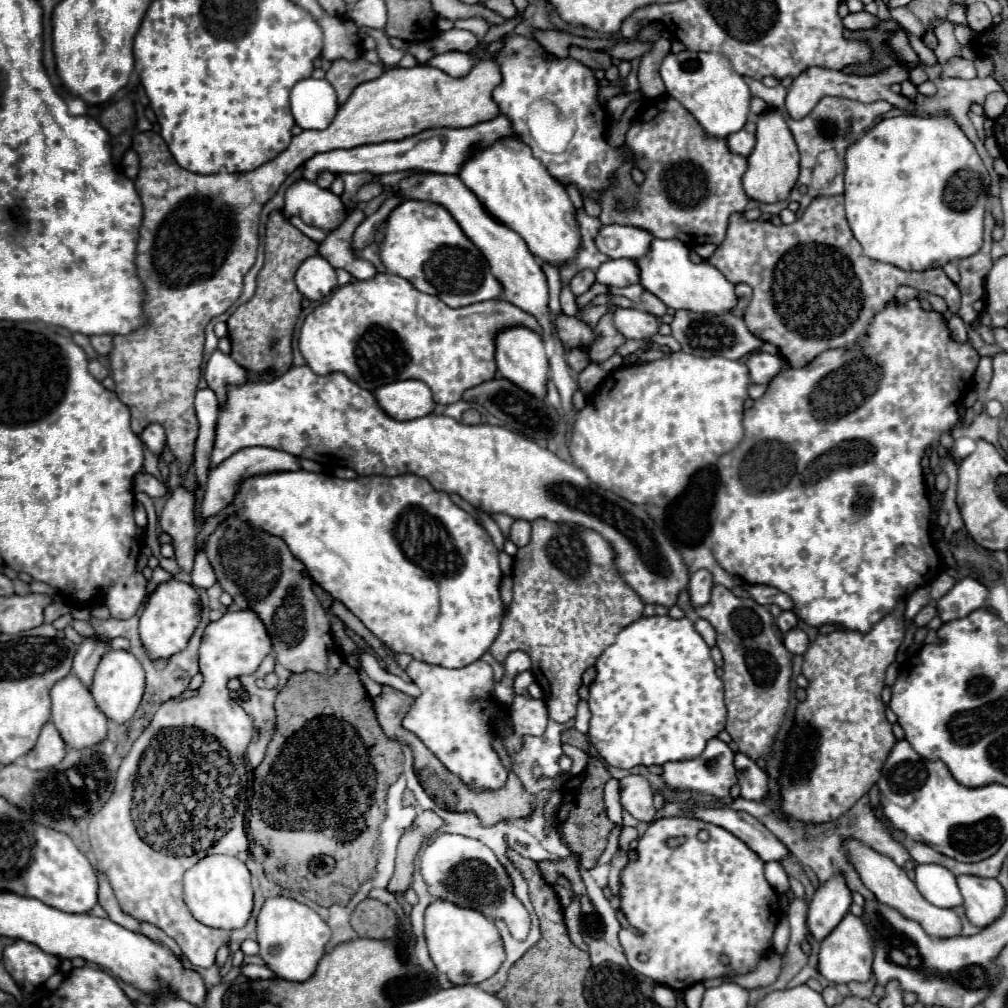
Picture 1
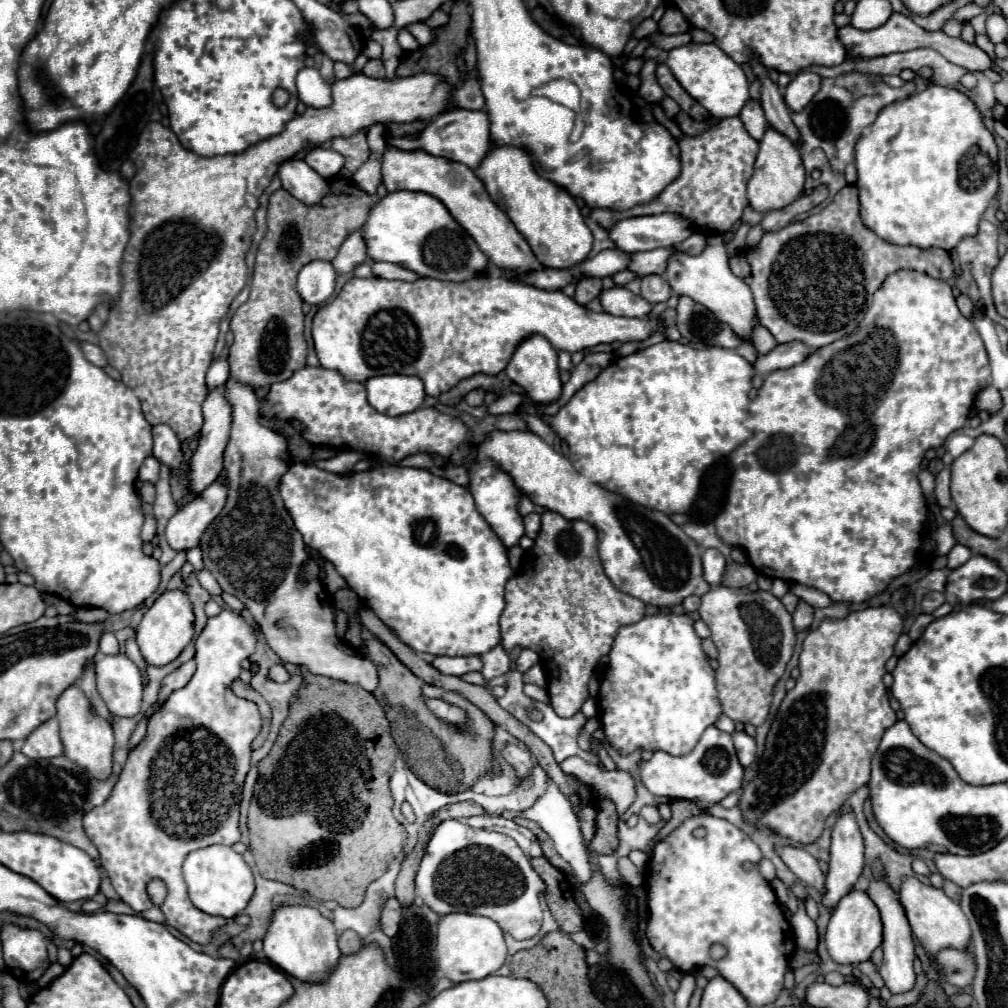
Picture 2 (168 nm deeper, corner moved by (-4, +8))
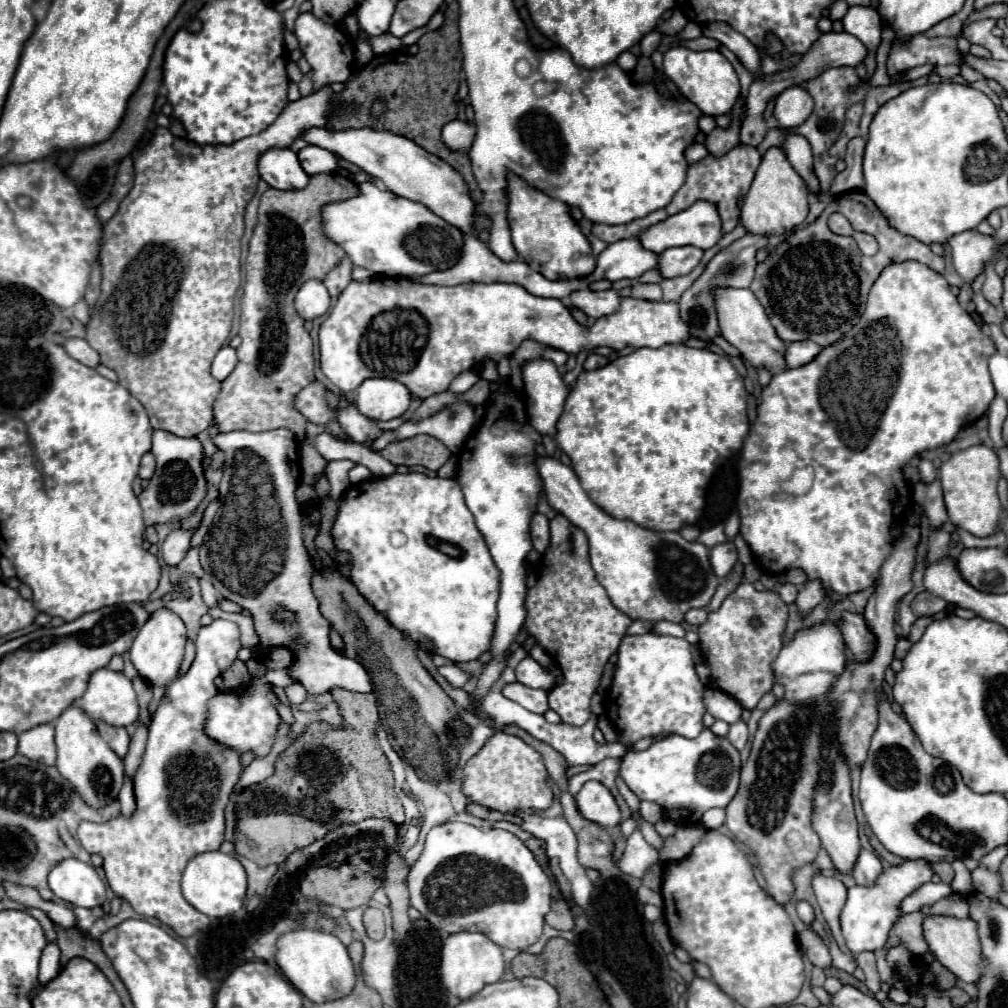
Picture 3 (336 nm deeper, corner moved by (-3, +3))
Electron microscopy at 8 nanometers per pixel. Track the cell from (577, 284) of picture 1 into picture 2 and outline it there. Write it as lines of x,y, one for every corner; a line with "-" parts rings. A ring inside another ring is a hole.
584,277
576,285
574,301
578,305
588,305
594,297
598,297
600,291
602,291
602,281
600,279
596,279
596,277

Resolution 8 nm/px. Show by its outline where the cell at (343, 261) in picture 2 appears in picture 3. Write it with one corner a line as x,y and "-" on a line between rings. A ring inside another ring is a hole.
343,258
343,260
325,276
323,282
325,282
325,286
327,286
327,290
329,290
331,296
339,296
339,294
347,288
347,284
351,282
351,270
353,270
351,260

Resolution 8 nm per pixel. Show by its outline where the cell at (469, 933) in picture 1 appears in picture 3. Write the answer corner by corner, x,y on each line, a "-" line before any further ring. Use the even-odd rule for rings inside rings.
455,932
441,946
441,982
449,994
465,1000
477,994
485,984
499,982
505,970
501,948
481,932

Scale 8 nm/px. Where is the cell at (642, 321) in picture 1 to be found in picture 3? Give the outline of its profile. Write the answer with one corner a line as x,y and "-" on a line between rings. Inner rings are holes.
579,290
573,292
569,298
563,300
565,306
581,308
587,316
599,318
599,316
609,316
619,310
621,296
615,290
605,290
605,292
593,292
593,290

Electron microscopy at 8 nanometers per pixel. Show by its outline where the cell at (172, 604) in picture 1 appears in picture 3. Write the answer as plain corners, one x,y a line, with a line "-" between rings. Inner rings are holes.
159,608
149,616
149,620
139,630
139,634
129,650
131,662
149,684
167,686
171,680
177,678
179,664
181,664
183,652
185,652
185,644
187,644
187,630
185,630
183,620
173,610

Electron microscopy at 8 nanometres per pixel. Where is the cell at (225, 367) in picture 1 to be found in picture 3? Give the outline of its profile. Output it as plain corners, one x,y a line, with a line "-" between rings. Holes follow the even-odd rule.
275,428
267,432
249,432
235,430
221,434
221,438
213,438
215,446
221,448
227,456
225,470
219,486
219,502
221,508
213,518
209,532
201,544
201,566
209,578
213,578
215,590
249,610
255,622
255,632
263,648
287,648
293,652
293,662
289,666
289,674
305,686
311,694
329,692
331,688
345,688
351,692
373,692
371,676
367,670
353,658
337,652
329,644
329,622
319,612
319,602
311,590
313,566
309,554
303,546
303,514
297,502
295,490
301,484
301,468
299,468
299,444
297,438
285,430
-
279,608
287,608
295,612
295,620
275,620
275,612

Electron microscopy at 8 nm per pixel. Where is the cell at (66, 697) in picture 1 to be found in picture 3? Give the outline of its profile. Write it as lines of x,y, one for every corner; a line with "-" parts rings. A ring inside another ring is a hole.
77,704
65,708
65,712
55,720
55,744
57,770
65,780
73,784
73,788
89,806
101,808
117,800
123,784
123,760
109,748
103,736
99,736
95,722

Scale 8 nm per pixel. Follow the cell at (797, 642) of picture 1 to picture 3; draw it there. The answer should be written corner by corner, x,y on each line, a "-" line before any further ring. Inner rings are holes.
809,580
801,590
799,590
799,596
795,600
795,606
797,606
797,612
799,616
807,616
811,614
811,610
821,604
825,598
825,590
821,586
819,580

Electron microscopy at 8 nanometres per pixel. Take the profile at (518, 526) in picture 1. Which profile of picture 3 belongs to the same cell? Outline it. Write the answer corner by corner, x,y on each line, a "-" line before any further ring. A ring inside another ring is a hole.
535,514
531,518
531,540
533,548
543,554
549,546
549,520
543,514

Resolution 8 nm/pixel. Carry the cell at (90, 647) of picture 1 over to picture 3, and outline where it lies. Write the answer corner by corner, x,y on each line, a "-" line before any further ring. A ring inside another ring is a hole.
97,720
97,730
99,734
107,740
107,744
111,746
111,750
119,756
119,758
125,758
127,754
127,746
129,746
129,734
125,728
121,726
111,726
111,724
103,724
101,720

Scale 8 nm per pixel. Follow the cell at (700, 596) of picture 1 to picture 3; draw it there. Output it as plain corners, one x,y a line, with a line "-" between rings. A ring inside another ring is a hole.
725,542
725,544
717,544
715,548
709,550
709,560
711,560
711,568
715,572
715,576
725,578
735,562
737,562
737,552
735,552
735,544
733,542

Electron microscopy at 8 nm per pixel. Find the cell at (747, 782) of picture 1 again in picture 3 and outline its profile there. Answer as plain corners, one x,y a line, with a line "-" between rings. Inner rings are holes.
739,720
737,724
731,724
727,738
731,740
731,744
733,744
737,750
743,750
743,748
745,748
745,744
747,744
747,740
749,740
747,724
745,724
743,720

